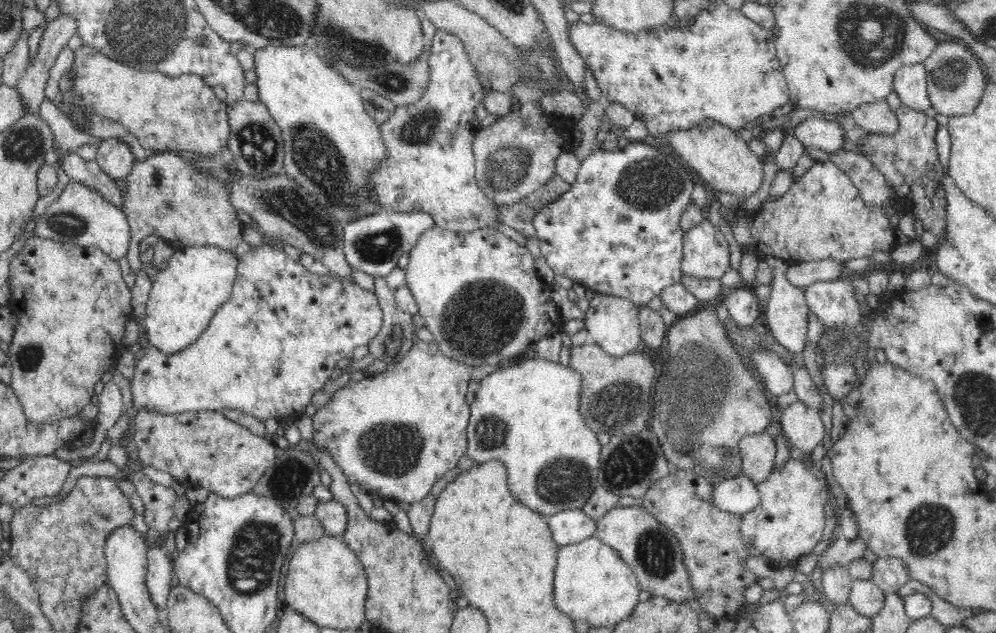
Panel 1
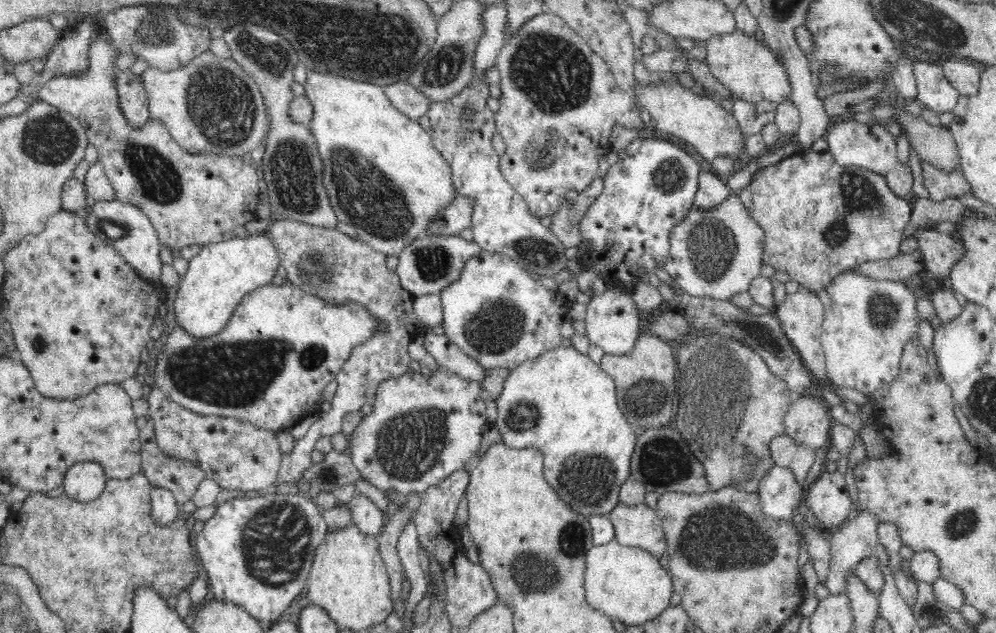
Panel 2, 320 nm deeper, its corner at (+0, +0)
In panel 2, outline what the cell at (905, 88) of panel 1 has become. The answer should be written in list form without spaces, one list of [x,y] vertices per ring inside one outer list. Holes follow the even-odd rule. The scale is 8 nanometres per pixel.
[[[912,57],[912,68],[916,77],[917,99],[928,109],[937,113],[953,112],[961,94],[944,75],[942,64],[919,61]]]

